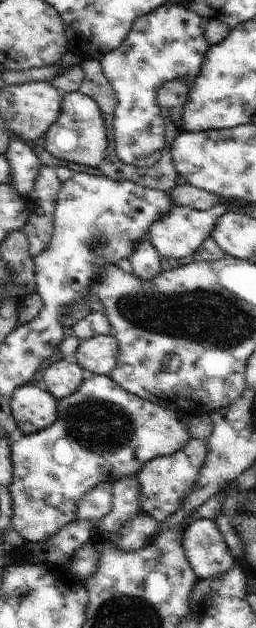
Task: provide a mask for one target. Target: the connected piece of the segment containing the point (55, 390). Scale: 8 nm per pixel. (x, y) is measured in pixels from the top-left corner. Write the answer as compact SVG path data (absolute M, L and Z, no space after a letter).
M56 360L43 367L45 388L57 399L72 395L86 380L83 366L65 360Z

